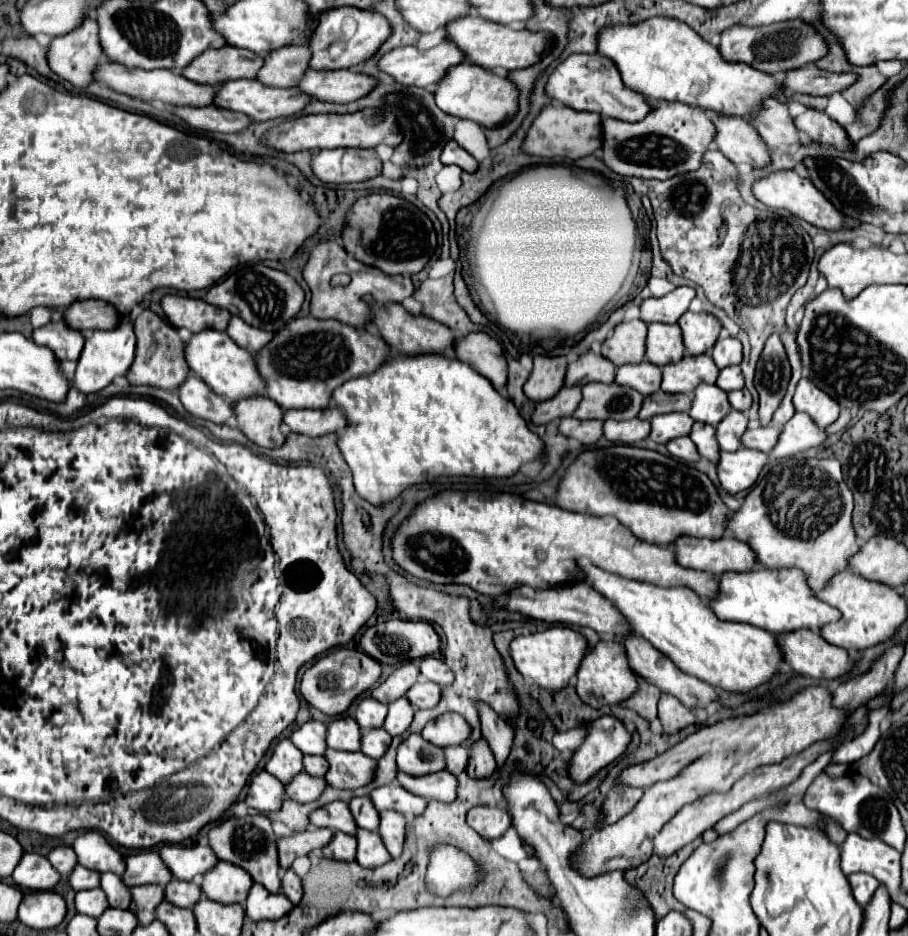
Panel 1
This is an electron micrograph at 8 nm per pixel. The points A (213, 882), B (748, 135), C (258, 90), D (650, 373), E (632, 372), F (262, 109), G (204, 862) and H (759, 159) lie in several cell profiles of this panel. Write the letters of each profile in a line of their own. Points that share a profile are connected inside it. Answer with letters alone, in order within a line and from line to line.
A
B H
C F
D E
G

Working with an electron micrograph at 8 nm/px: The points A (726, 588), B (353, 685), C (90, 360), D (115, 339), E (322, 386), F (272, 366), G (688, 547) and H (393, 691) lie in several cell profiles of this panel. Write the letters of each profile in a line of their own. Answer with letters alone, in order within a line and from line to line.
A
B
C D
E F
G
H

